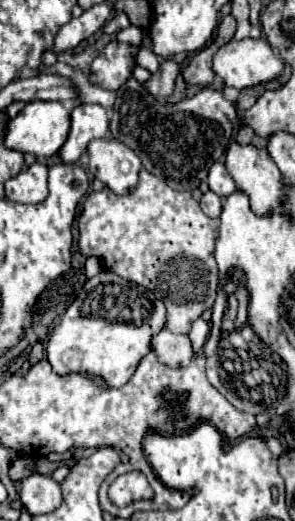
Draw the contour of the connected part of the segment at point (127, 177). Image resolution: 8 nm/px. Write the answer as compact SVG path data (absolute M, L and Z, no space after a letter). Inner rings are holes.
M101 138L89 142L89 172L115 194L135 190L141 172L141 160L123 142Z

